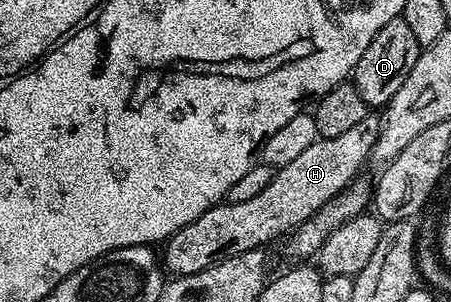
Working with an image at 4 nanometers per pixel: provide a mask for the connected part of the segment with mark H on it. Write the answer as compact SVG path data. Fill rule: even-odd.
M370 115L343 135L321 137L307 151L302 151L291 163L280 166L274 172L271 183L252 199L243 203L213 205L199 219L173 234L164 242L163 265L170 274L186 277L195 271L203 271L228 257L243 251L265 249L276 237L284 238L297 230L304 221L310 221L335 195L358 180L361 168L370 164L373 148L379 139L381 121Z

